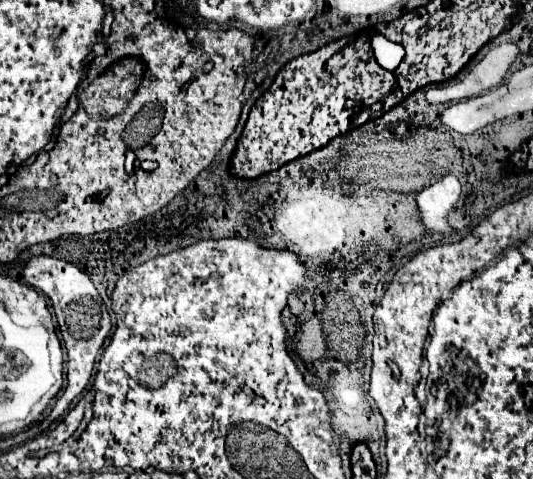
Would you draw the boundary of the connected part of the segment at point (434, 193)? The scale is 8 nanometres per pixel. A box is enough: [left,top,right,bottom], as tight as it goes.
[416,175,460,233]

